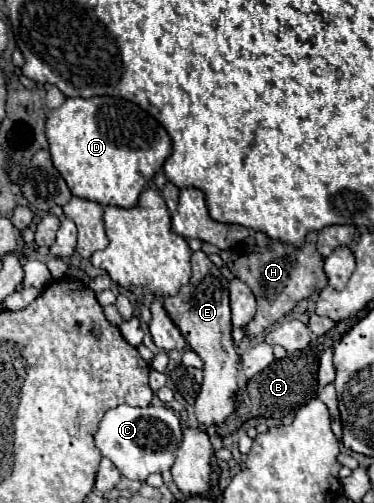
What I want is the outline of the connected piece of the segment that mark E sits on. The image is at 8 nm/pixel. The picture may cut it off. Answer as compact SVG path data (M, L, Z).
M195 251L197 265L193 265L191 281L181 287L175 297L165 299L165 309L173 323L181 329L185 341L191 349L205 361L203 367L203 385L199 397L195 399L195 417L199 429L207 431L209 425L223 423L235 411L235 393L237 393L237 361L239 355L233 349L231 341L231 309L229 309L229 281L219 273L219 269L209 261L203 251Z

